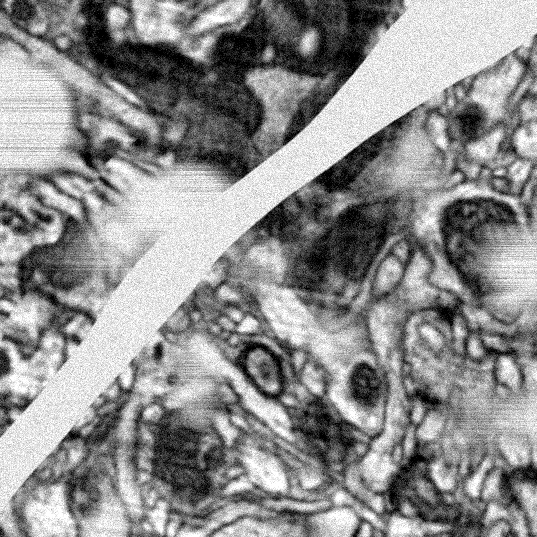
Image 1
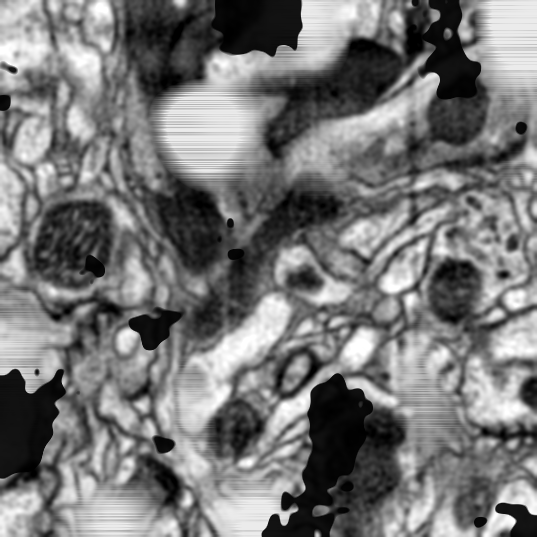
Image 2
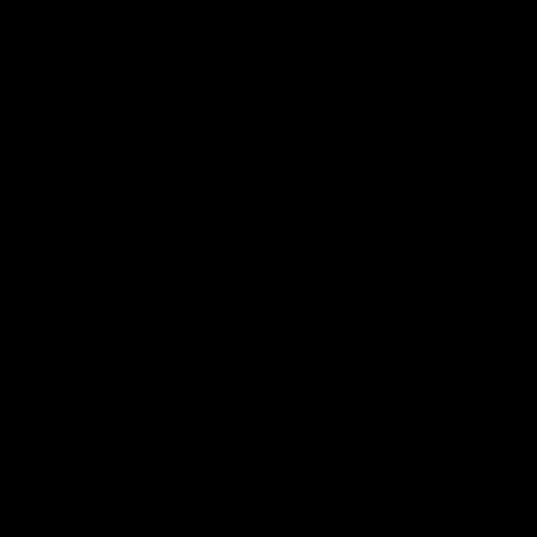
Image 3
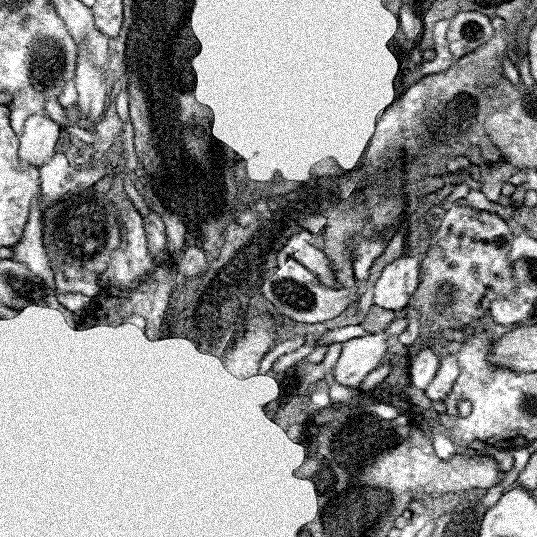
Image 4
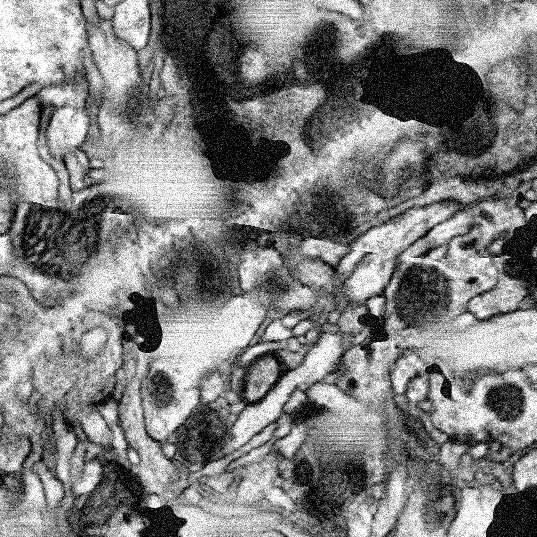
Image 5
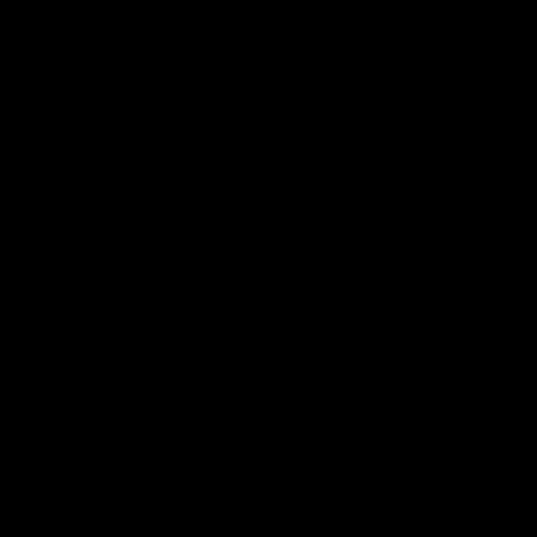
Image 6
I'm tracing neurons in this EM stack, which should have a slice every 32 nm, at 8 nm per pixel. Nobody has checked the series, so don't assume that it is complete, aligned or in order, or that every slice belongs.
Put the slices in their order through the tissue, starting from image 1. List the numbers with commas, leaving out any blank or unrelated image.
1, 5, 2, 4

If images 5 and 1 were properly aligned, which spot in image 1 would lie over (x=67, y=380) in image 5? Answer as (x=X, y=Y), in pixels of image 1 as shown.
(x=461, y=377)

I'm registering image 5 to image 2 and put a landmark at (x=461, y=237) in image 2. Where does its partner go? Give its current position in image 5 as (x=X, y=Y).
(x=474, y=250)

